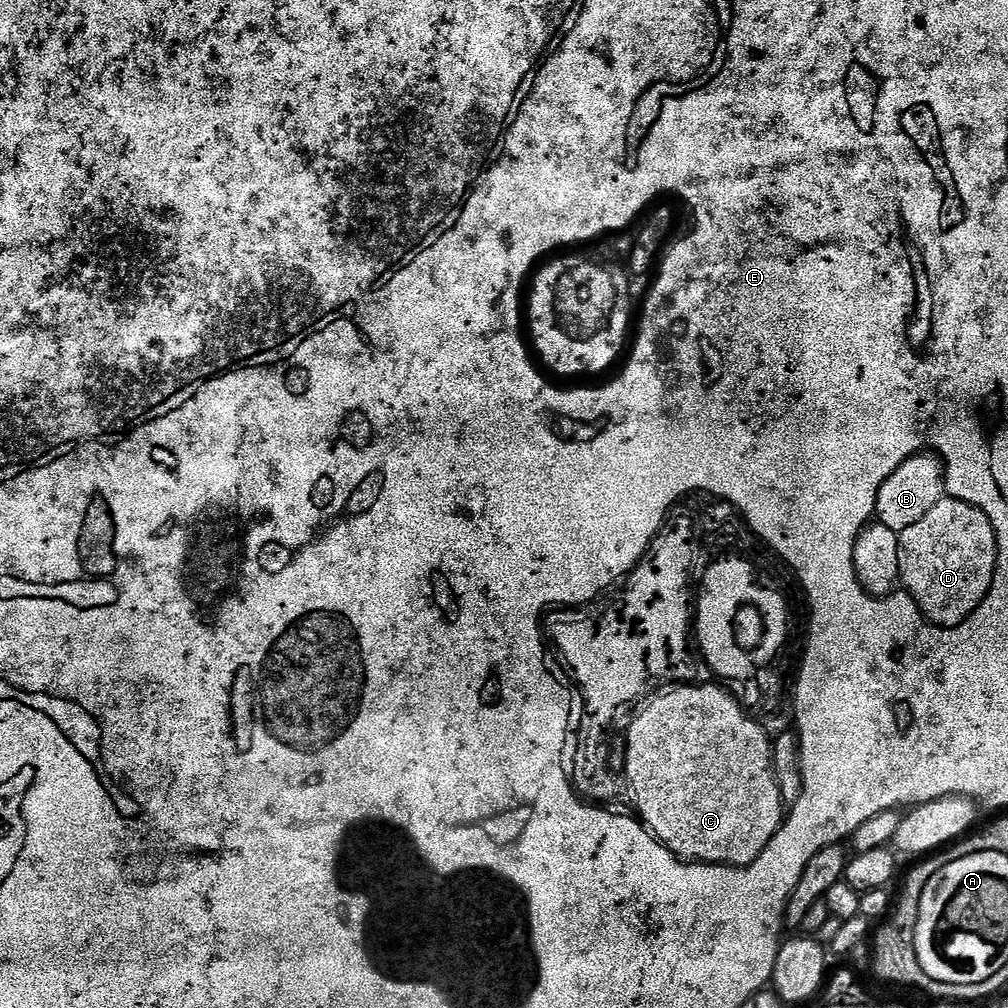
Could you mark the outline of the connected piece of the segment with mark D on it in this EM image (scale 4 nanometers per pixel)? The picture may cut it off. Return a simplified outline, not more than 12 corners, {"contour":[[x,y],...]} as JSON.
{"contour":[[945,498],[899,534],[899,583],[927,623],[992,589],[996,535]]}

